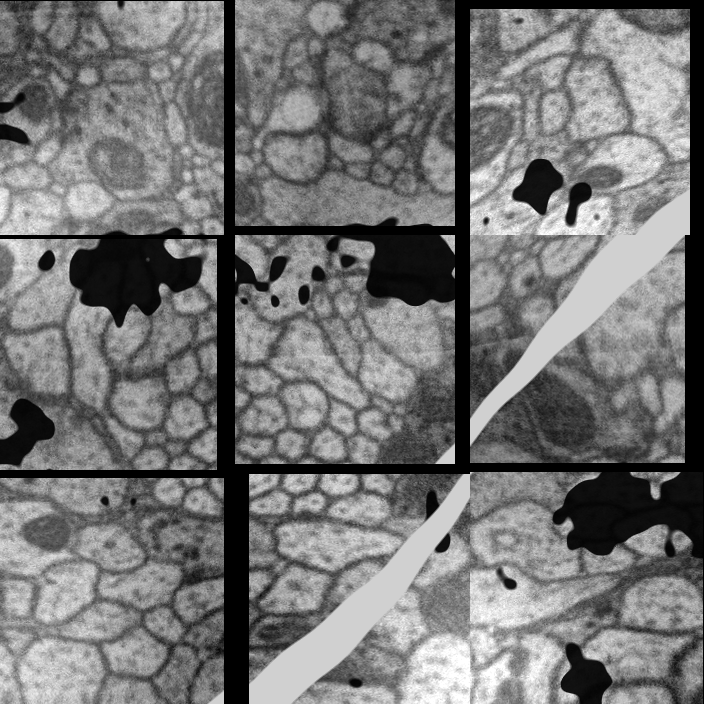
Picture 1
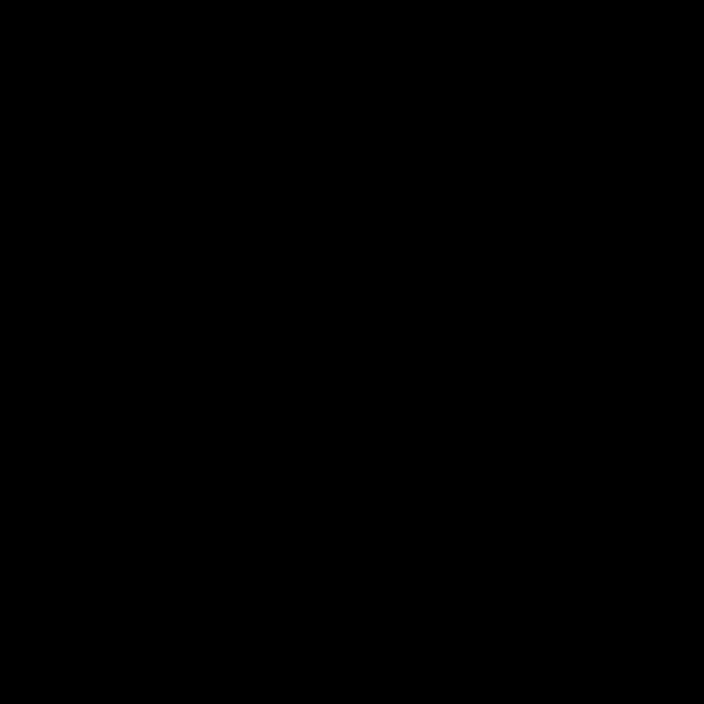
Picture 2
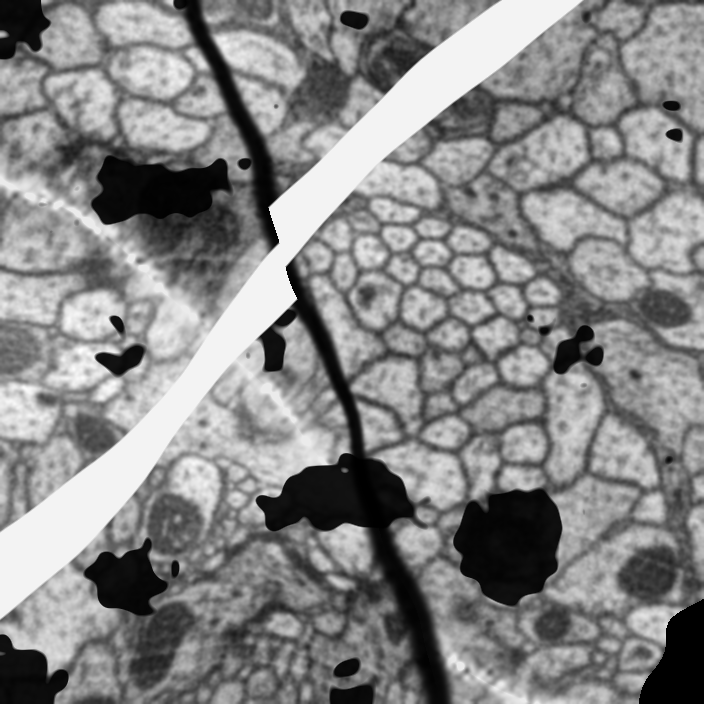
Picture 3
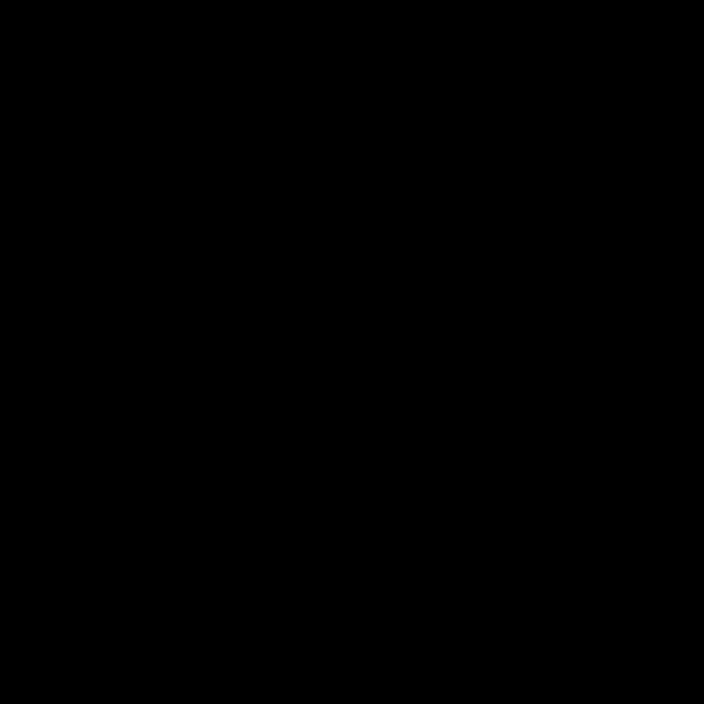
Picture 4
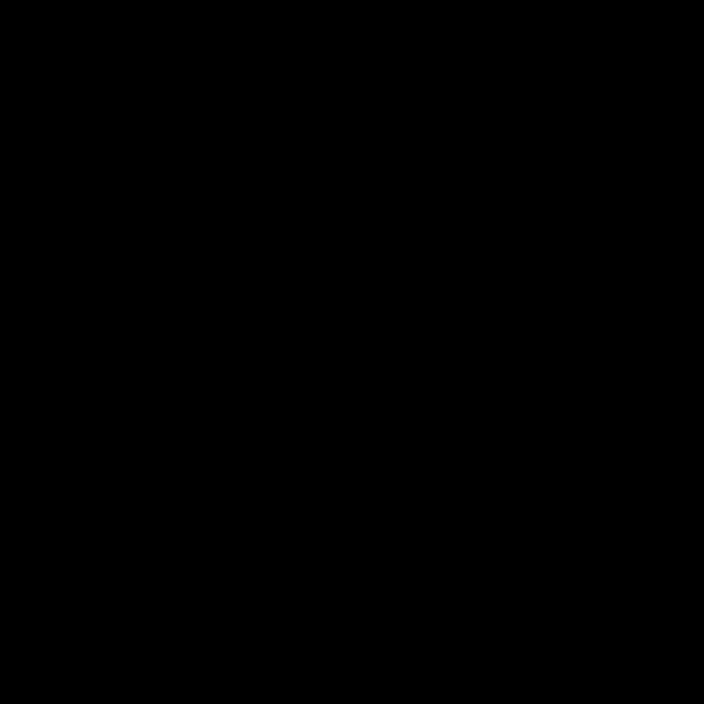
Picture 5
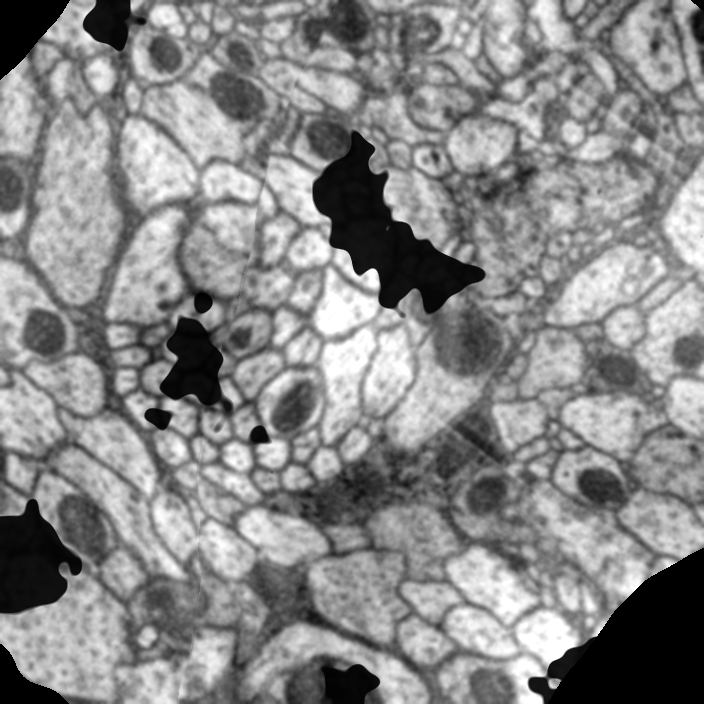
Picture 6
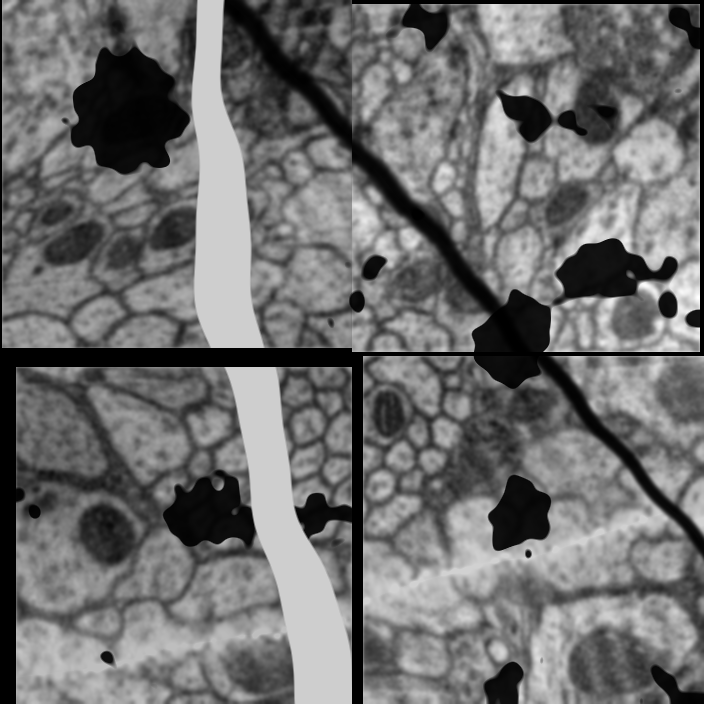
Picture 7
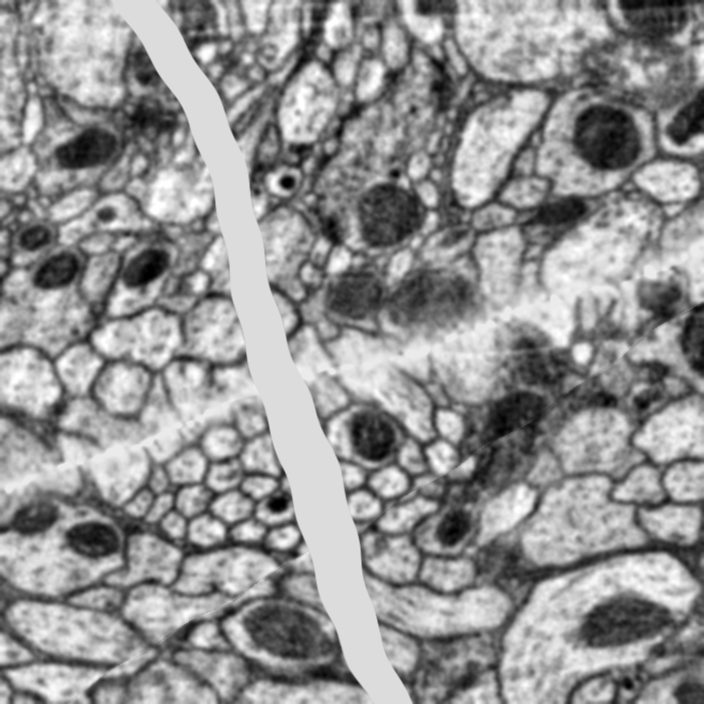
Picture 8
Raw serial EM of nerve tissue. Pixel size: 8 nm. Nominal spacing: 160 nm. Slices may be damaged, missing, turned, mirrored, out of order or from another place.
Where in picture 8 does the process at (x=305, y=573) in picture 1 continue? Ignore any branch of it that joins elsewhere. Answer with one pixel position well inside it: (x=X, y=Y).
(x=394, y=560)

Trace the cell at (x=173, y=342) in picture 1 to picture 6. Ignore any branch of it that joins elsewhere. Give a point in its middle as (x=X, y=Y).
(x=215, y=271)

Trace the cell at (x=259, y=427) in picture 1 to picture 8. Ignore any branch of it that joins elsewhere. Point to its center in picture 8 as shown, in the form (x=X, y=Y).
(x=258, y=457)

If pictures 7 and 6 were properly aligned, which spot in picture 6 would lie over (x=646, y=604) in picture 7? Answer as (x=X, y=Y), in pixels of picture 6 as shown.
(x=396, y=675)

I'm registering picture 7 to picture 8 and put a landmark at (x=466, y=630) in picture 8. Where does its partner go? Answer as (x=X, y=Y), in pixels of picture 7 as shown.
(x=499, y=639)

